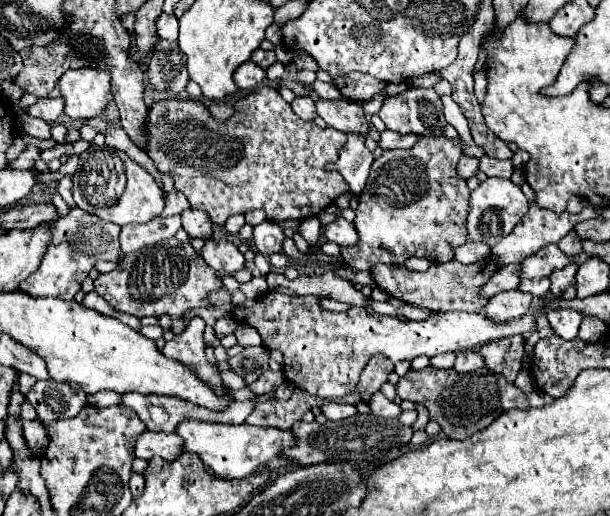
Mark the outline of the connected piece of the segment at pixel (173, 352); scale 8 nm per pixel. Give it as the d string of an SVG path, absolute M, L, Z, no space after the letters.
M194 317L188 327L178 333L172 341L168 341L162 349L162 353L170 359L178 359L184 365L188 365L190 369L194 369L198 373L198 377L206 383L210 383L214 389L218 389L218 393L228 393L232 395L236 401L252 401L258 399L256 393L252 393L250 389L240 389L240 391L230 391L222 385L220 373L214 369L214 365L210 365L204 357L204 327L206 323L200 317Z

